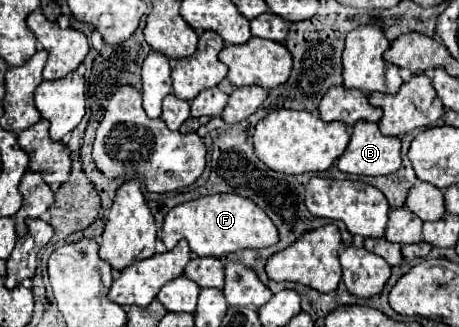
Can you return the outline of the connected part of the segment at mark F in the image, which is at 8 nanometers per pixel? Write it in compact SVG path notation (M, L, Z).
M206 195L172 207L164 217L160 239L166 249L174 249L180 239L186 239L196 255L220 257L248 247L260 249L274 245L278 241L278 231L268 215L264 215L264 211L250 199L244 199L242 195Z

